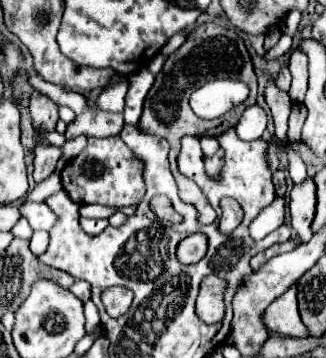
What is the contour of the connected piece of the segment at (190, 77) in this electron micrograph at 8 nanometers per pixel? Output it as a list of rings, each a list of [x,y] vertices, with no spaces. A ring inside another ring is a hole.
[[[204,23],[204,25],[194,27],[188,33],[184,45],[166,59],[162,71],[156,75],[156,81],[150,89],[150,97],[146,97],[146,109],[142,113],[142,121],[138,123],[138,127],[144,133],[168,137],[172,141],[174,153],[180,149],[178,137],[184,137],[184,135],[216,137],[216,135],[232,129],[238,123],[238,117],[242,115],[244,105],[230,111],[226,117],[218,117],[212,121],[202,121],[200,117],[196,117],[192,113],[192,109],[188,105],[190,93],[208,79],[242,79],[250,85],[250,91],[258,91],[254,67],[252,67],[244,41],[236,35],[234,29],[226,29],[216,23]]]

